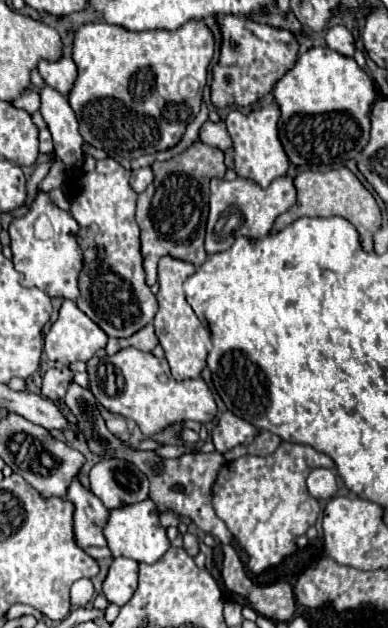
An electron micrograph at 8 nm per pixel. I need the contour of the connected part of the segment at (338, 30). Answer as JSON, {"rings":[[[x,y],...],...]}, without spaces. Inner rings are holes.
{"rings":[[[332,26],[326,32],[326,44],[328,44],[328,48],[336,50],[342,56],[352,56],[354,54],[354,38],[344,26]]]}

